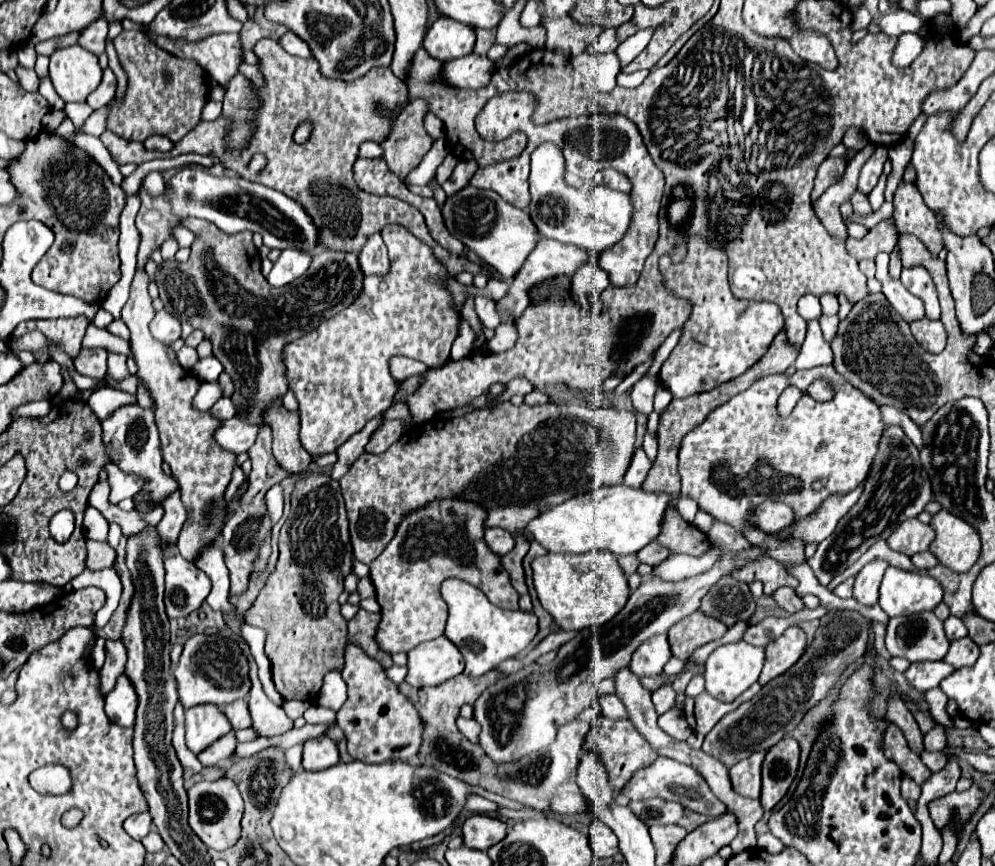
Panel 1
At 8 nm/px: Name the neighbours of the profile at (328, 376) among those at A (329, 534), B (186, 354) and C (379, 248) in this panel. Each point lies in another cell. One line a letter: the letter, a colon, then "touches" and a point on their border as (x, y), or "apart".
A: touches (299, 435)
B: apart
C: touches (388, 258)

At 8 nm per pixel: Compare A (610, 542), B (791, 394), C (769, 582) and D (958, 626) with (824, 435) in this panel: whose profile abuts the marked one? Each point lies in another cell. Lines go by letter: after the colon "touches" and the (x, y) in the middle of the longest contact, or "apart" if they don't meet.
A: touches (691, 498)
B: touches (794, 405)
C: touches (775, 559)
D: apart

